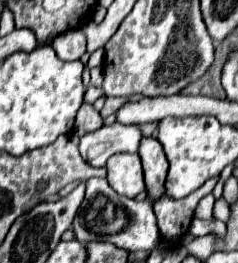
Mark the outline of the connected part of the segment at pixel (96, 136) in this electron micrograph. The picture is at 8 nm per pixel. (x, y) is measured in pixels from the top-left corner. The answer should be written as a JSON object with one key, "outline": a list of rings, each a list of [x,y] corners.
{"outline":[[[114,122],[82,136],[80,154],[92,166],[106,166],[108,158],[118,152],[138,152],[142,138],[142,130],[136,124]]]}

